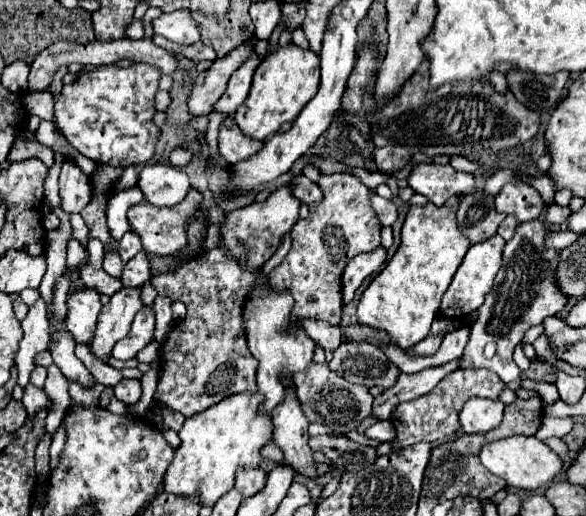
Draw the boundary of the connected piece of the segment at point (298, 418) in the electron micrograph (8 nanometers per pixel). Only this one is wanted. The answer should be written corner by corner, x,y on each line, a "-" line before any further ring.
291,386
291,394
273,410
273,442
283,450
285,460
295,468
297,474
317,480
317,468
313,460
313,450
309,448
307,418
299,410
299,400

